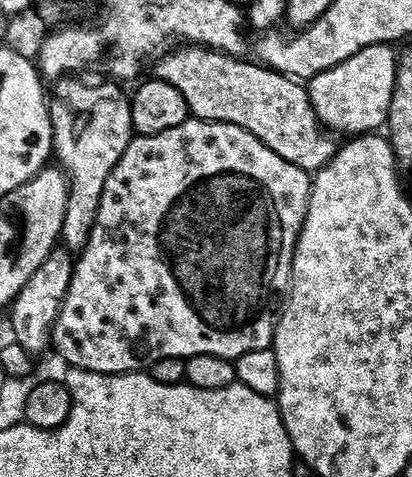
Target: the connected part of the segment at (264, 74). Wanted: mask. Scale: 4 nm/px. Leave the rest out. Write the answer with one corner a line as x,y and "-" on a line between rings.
186,44
177,47
174,53
169,51
158,56
152,76
163,83
171,83
171,87
187,99
189,112
196,120
243,127
243,131
255,135
271,147
275,155
287,159
287,163
310,175
316,174
337,154
339,145
332,141
334,138
317,118
308,88
284,73
245,60
219,53
216,49

